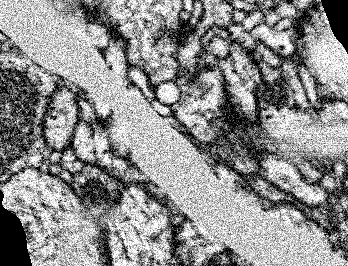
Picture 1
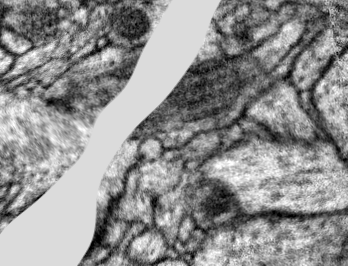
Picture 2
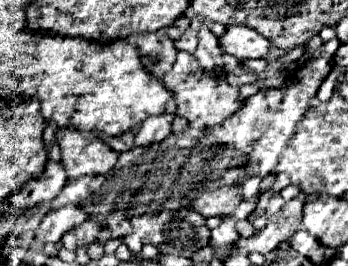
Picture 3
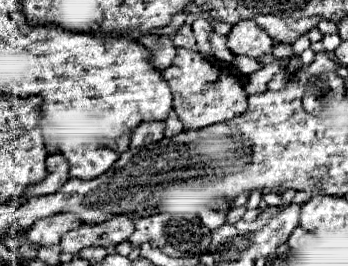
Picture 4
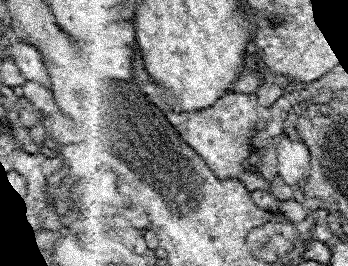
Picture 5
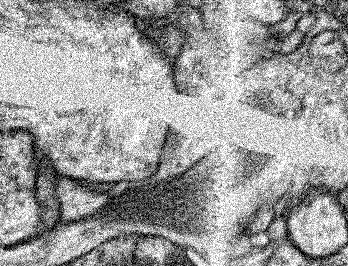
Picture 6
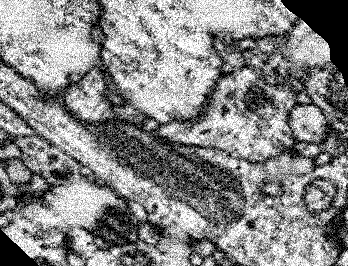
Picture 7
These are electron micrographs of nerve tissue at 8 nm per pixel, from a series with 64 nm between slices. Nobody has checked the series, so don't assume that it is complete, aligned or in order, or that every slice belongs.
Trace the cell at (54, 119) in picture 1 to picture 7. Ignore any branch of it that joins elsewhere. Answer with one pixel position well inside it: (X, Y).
(309, 125)

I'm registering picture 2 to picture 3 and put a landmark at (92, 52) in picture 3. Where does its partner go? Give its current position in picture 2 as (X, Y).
(287, 208)

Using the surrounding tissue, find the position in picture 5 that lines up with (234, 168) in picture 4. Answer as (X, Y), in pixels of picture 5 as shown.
(164, 192)

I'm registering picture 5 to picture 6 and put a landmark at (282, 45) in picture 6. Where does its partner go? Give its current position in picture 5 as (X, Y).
(265, 196)

